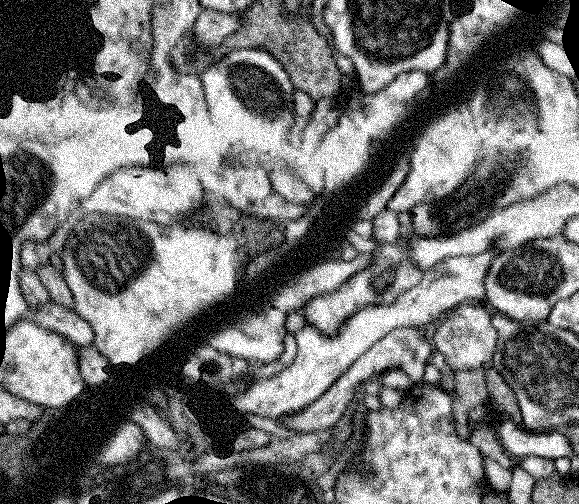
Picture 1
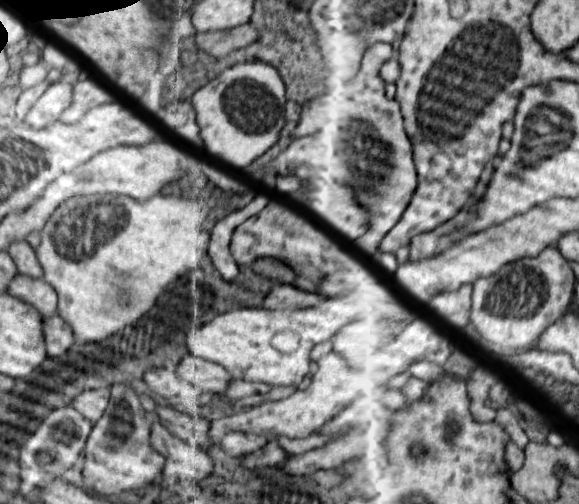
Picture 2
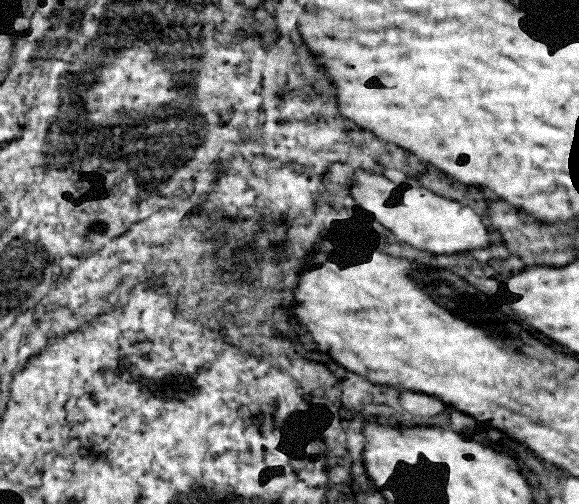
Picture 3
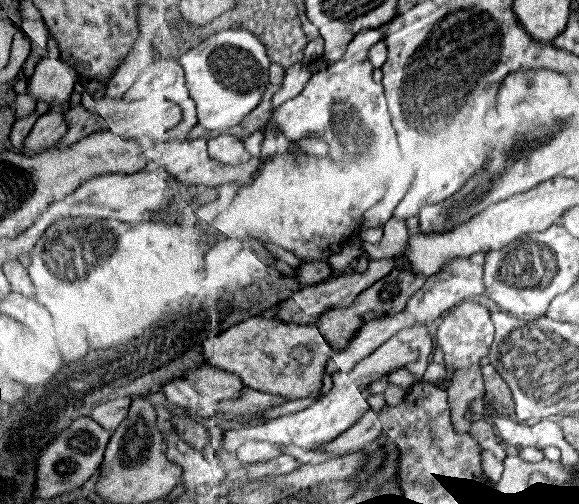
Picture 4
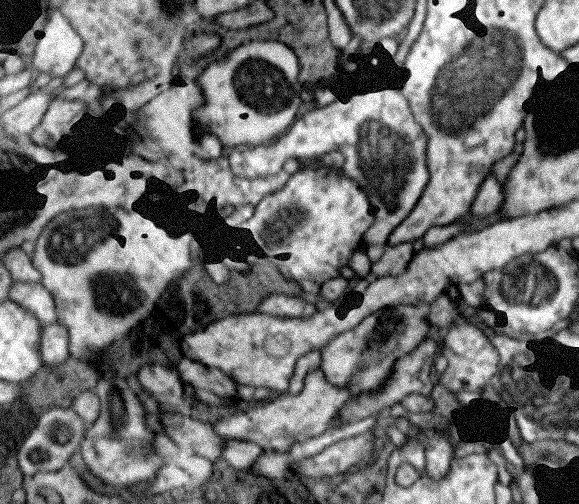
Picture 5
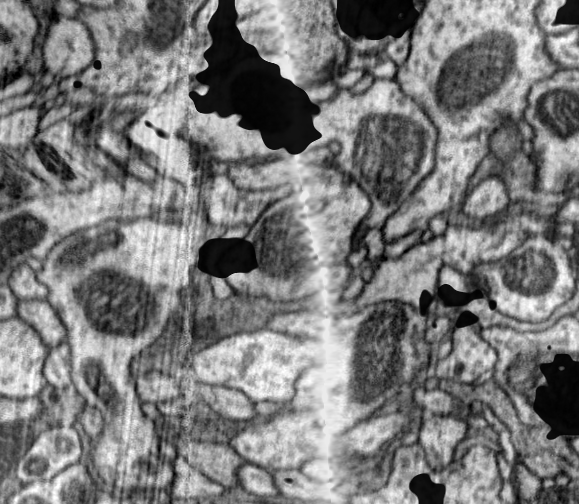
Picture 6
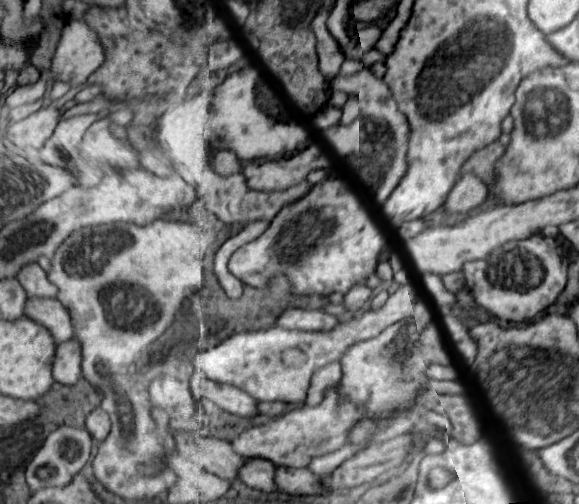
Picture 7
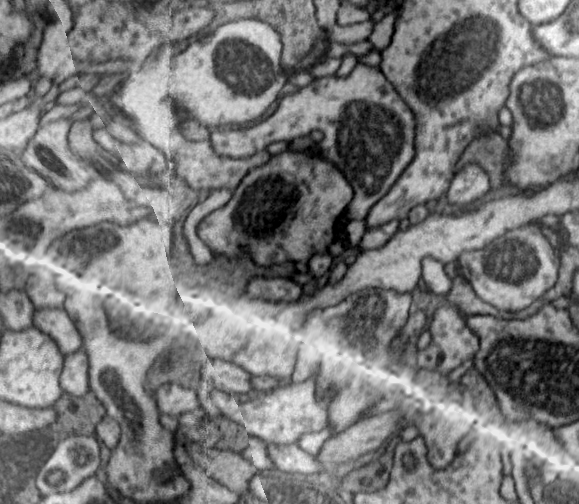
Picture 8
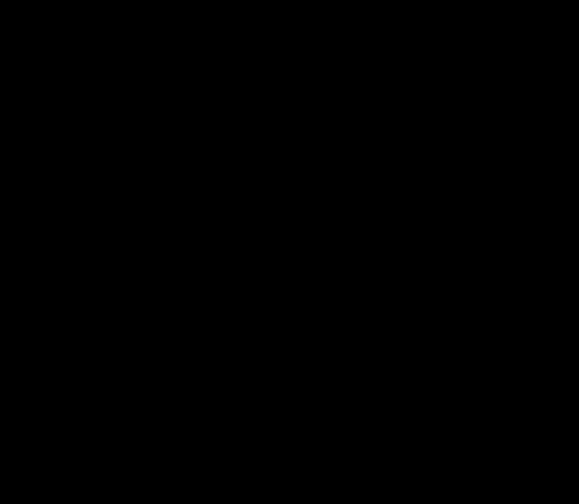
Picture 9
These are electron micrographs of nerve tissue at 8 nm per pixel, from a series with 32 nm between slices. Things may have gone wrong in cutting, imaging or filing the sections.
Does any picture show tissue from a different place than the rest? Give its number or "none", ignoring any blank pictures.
3

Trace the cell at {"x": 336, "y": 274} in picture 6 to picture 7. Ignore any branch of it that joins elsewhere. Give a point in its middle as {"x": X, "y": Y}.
{"x": 357, "y": 297}

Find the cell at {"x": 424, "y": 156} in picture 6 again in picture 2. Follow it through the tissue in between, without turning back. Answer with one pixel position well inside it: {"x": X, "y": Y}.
{"x": 363, "y": 131}

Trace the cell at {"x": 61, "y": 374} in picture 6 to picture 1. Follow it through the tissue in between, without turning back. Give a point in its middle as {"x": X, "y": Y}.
{"x": 95, "y": 367}

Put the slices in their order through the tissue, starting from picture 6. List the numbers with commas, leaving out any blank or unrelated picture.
6, 8, 7, 5, 2, 4, 1

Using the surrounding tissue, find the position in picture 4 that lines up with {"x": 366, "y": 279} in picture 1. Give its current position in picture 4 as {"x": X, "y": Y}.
{"x": 377, "y": 287}

